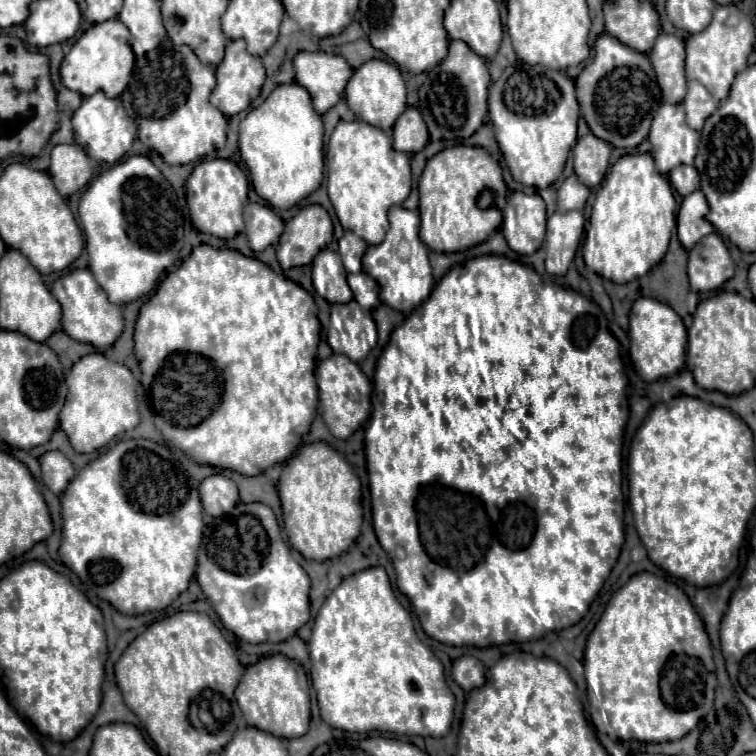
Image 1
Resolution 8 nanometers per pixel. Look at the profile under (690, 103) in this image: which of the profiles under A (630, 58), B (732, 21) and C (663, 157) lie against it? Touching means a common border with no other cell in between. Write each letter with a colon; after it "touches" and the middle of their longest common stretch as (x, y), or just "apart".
A: apart
B: touches (707, 89)
C: touches (686, 121)

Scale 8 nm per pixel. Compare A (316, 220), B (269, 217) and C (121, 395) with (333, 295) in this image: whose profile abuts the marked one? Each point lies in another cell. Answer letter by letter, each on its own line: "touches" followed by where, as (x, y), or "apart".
A: touches (318, 253)
B: apart
C: apart

